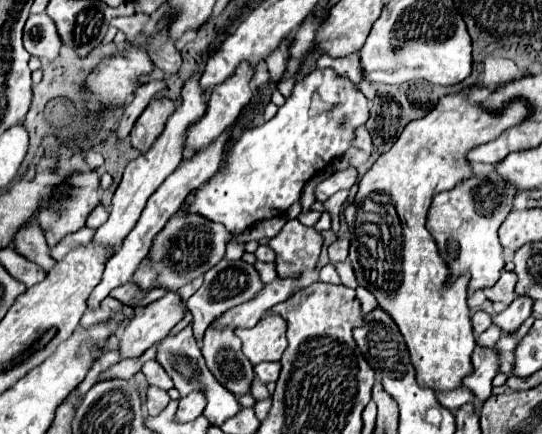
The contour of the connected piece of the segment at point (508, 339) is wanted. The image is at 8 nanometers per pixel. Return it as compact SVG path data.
M508 334L501 336L501 338L497 341L495 348L499 354L504 354L506 352L514 350L517 345L518 343L515 338L515 334Z

